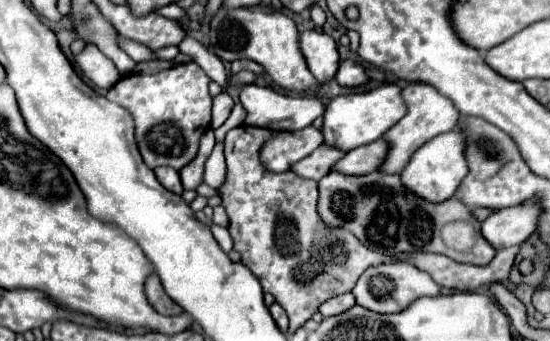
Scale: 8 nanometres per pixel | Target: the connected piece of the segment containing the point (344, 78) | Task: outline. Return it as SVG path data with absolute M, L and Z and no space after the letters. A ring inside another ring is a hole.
M345 60L339 64L335 80L341 86L359 86L359 84L367 82L367 74L365 74L365 68L361 64L355 64L353 60Z

